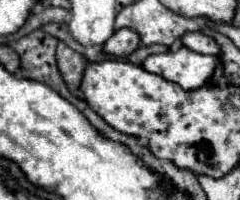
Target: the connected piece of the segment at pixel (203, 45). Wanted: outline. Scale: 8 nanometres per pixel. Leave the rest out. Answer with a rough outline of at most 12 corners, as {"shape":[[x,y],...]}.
{"shape":[[193,31],[181,43],[197,53],[219,55],[213,37]]}

